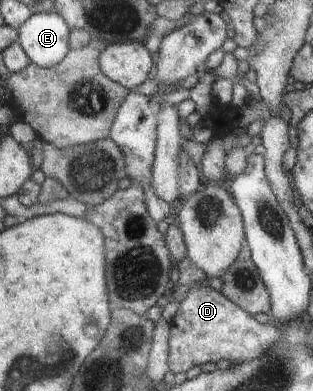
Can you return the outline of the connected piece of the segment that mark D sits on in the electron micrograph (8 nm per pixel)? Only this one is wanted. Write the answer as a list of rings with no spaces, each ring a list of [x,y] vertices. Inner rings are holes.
[[[199,283],[194,285],[184,296],[180,297],[180,305],[176,317],[170,321],[168,343],[169,357],[168,368],[172,373],[190,373],[192,367],[201,365],[214,365],[219,361],[229,361],[235,364],[245,364],[262,357],[282,341],[282,330],[275,323],[266,324],[266,321],[256,321],[252,314],[246,313],[236,303],[229,301],[220,291],[214,290],[214,285]]]

